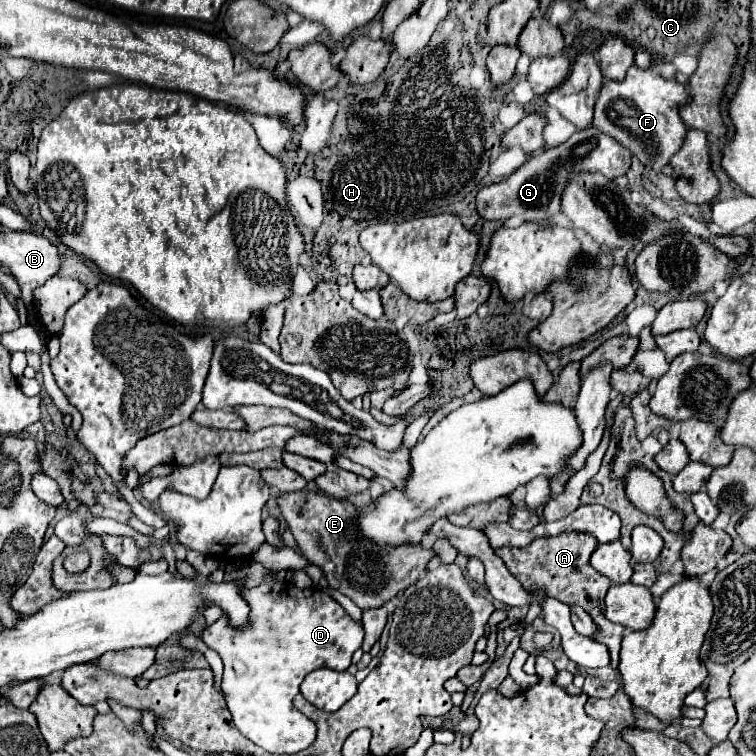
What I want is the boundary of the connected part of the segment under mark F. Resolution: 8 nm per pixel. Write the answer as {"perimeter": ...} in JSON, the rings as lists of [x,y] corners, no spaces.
{"perimeter":[[[632,65],[622,81],[606,81],[594,103],[592,125],[624,143],[634,157],[638,157],[646,169],[660,173],[668,165],[668,157],[680,149],[684,141],[686,125],[678,115],[678,107],[688,101],[688,91],[674,79],[664,79],[652,69],[640,69]]]}

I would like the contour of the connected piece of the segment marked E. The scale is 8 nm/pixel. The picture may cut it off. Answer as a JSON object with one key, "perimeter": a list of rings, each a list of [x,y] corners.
{"perimeter":[[[280,493],[276,499],[282,517],[286,519],[298,549],[306,559],[314,565],[320,565],[326,573],[328,585],[332,589],[342,591],[350,597],[360,609],[380,607],[408,585],[418,581],[430,559],[436,555],[432,549],[424,549],[422,545],[378,545],[372,539],[362,537],[356,531],[358,507],[348,499],[336,499],[316,493]]]}

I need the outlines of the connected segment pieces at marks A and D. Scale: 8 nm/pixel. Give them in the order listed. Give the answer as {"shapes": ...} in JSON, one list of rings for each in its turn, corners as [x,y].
{"shapes":[[[[562,533],[556,537],[544,537],[544,539],[536,539],[532,541],[528,547],[500,547],[494,549],[496,555],[506,563],[508,571],[522,583],[522,587],[526,591],[532,589],[540,589],[544,587],[548,597],[556,597],[558,601],[564,603],[576,603],[580,607],[586,609],[586,613],[596,621],[596,639],[600,643],[604,643],[610,651],[612,669],[618,669],[618,661],[620,661],[620,641],[622,641],[622,633],[624,627],[610,623],[604,617],[604,597],[608,587],[612,585],[608,577],[600,575],[592,565],[590,565],[590,555],[592,551],[598,547],[598,539],[594,535],[588,533]]],[[[268,571],[266,579],[258,587],[244,591],[242,597],[250,605],[248,623],[244,627],[234,629],[224,621],[222,615],[216,623],[204,629],[202,641],[214,651],[218,651],[224,661],[222,691],[240,733],[244,733],[250,741],[270,753],[298,753],[310,747],[316,739],[316,725],[292,705],[294,695],[300,691],[300,683],[310,671],[320,667],[346,671],[350,667],[352,653],[362,645],[364,629],[342,609],[340,603],[330,599],[328,591],[314,587],[298,589],[286,581],[278,583],[274,579],[274,571]]]]}

